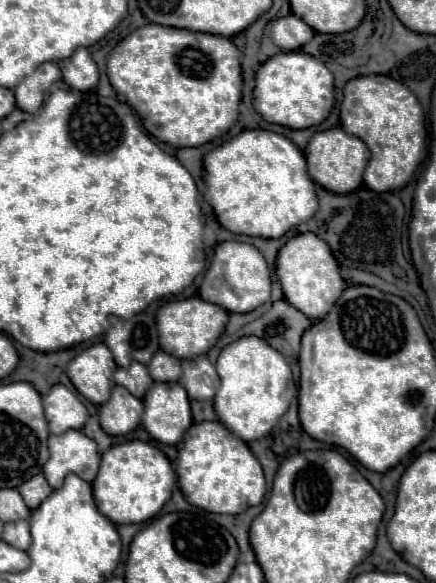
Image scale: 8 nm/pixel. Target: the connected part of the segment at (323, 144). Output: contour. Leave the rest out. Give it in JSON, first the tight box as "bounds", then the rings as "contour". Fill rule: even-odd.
{"bounds":[305,127,369,193],"contour":[[[331,127],[327,131],[315,133],[307,147],[305,147],[305,157],[307,157],[307,167],[309,175],[315,183],[325,187],[331,193],[351,193],[357,187],[361,187],[361,177],[365,171],[365,165],[369,161],[369,149],[367,145],[349,133],[345,133],[341,127]]]}

